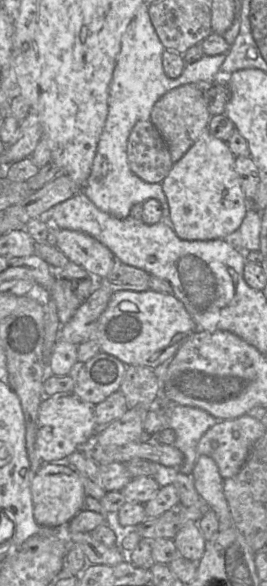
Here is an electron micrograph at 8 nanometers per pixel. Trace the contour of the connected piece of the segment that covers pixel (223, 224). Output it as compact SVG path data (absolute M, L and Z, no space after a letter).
M204 130L193 146L161 182L169 205L169 220L176 235L186 241L224 239L239 229L249 210L235 170L236 157L227 142Z

